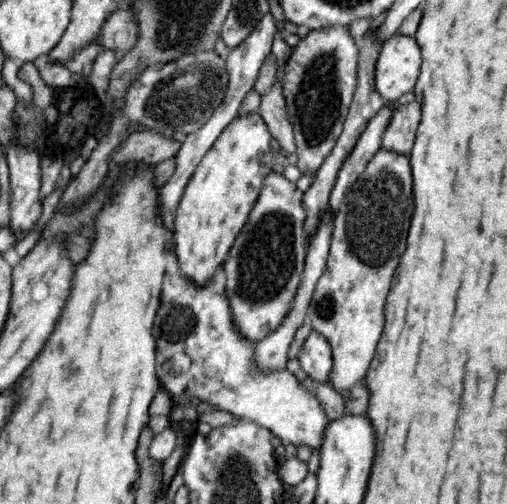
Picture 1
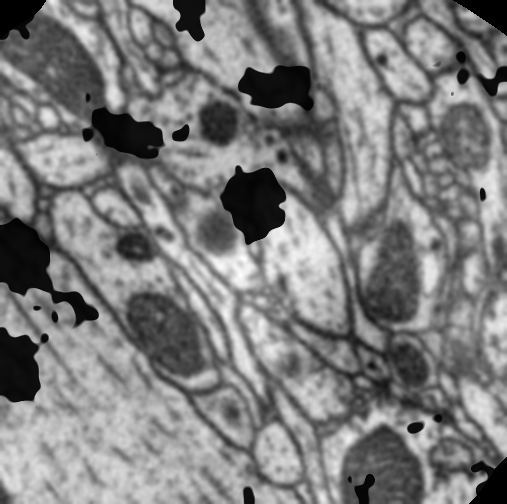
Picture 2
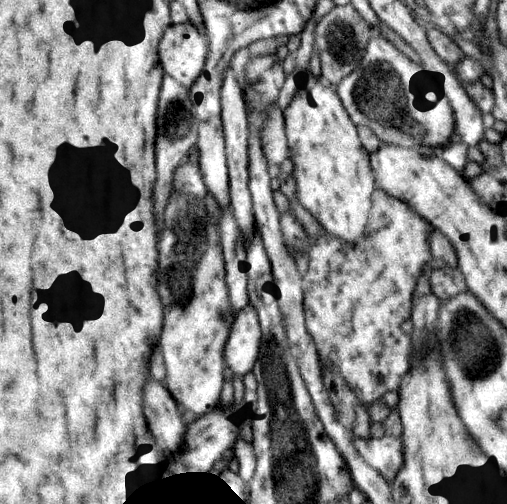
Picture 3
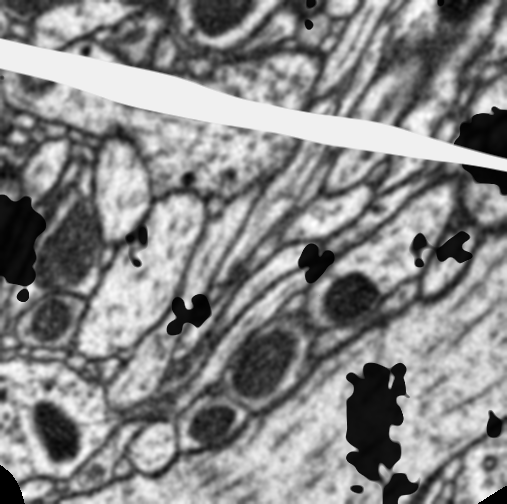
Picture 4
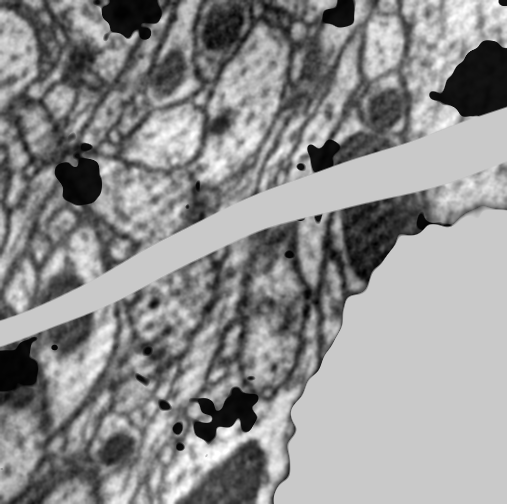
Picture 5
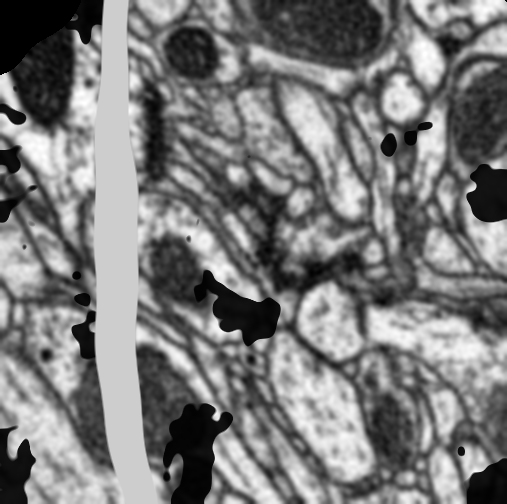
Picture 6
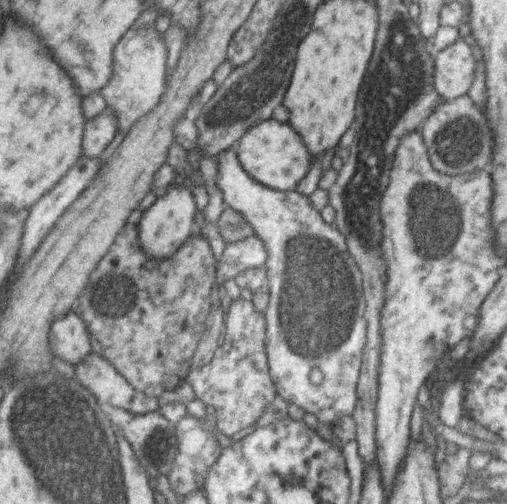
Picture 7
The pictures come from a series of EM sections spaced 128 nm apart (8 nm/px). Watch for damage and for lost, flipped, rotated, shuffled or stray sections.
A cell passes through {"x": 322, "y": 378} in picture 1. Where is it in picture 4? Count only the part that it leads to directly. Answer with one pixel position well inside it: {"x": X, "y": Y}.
{"x": 326, "y": 215}

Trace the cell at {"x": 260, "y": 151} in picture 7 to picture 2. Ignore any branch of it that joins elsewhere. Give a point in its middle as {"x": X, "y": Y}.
{"x": 364, "y": 106}

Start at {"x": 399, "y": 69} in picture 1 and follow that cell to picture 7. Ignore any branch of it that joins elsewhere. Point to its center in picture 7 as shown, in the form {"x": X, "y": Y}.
{"x": 453, "y": 69}

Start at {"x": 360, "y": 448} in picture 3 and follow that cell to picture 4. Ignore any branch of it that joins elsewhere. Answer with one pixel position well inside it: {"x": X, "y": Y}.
{"x": 344, "y": 1}

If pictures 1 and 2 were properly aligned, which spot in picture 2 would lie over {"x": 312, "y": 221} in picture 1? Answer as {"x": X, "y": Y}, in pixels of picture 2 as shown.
{"x": 213, "y": 290}

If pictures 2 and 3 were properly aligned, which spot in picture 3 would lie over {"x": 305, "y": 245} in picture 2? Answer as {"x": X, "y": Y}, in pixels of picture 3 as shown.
{"x": 352, "y": 192}

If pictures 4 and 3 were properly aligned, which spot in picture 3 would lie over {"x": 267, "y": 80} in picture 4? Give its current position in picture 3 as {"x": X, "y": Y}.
{"x": 381, "y": 333}

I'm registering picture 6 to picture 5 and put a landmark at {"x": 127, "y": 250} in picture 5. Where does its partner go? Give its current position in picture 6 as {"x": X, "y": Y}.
{"x": 307, "y": 189}

